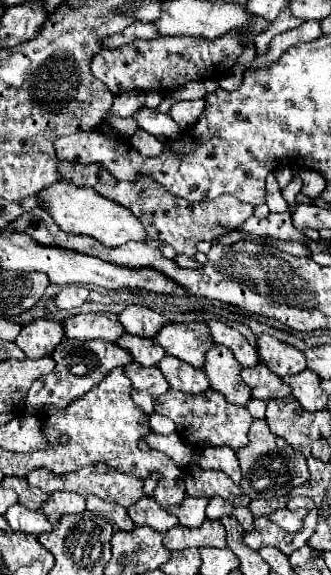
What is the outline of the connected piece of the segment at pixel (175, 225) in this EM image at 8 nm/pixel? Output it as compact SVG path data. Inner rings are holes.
M59 162L57 168L59 168L61 180L73 182L77 186L89 186L89 188L97 190L101 196L129 208L131 214L143 222L149 238L169 244L175 248L177 254L185 254L189 258L197 252L195 246L199 242L211 242L227 232L237 230L253 214L253 206L237 200L235 196L221 196L221 198L215 198L213 202L193 204L193 202L185 202L183 198L169 194L163 186L157 186L157 182L153 182L153 178L139 178L137 182L121 182L121 180L113 178L107 170L101 170L101 166L93 166L93 164L89 164L89 166L61 166L61 162Z

